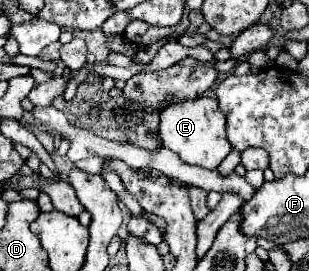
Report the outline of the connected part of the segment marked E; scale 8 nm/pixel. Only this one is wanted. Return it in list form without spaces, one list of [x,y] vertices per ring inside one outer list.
[[[200,96],[196,100],[166,106],[160,112],[160,136],[164,148],[176,152],[182,162],[190,166],[202,166],[206,170],[216,170],[232,152],[232,146],[226,138],[226,118],[218,108],[216,98]]]

